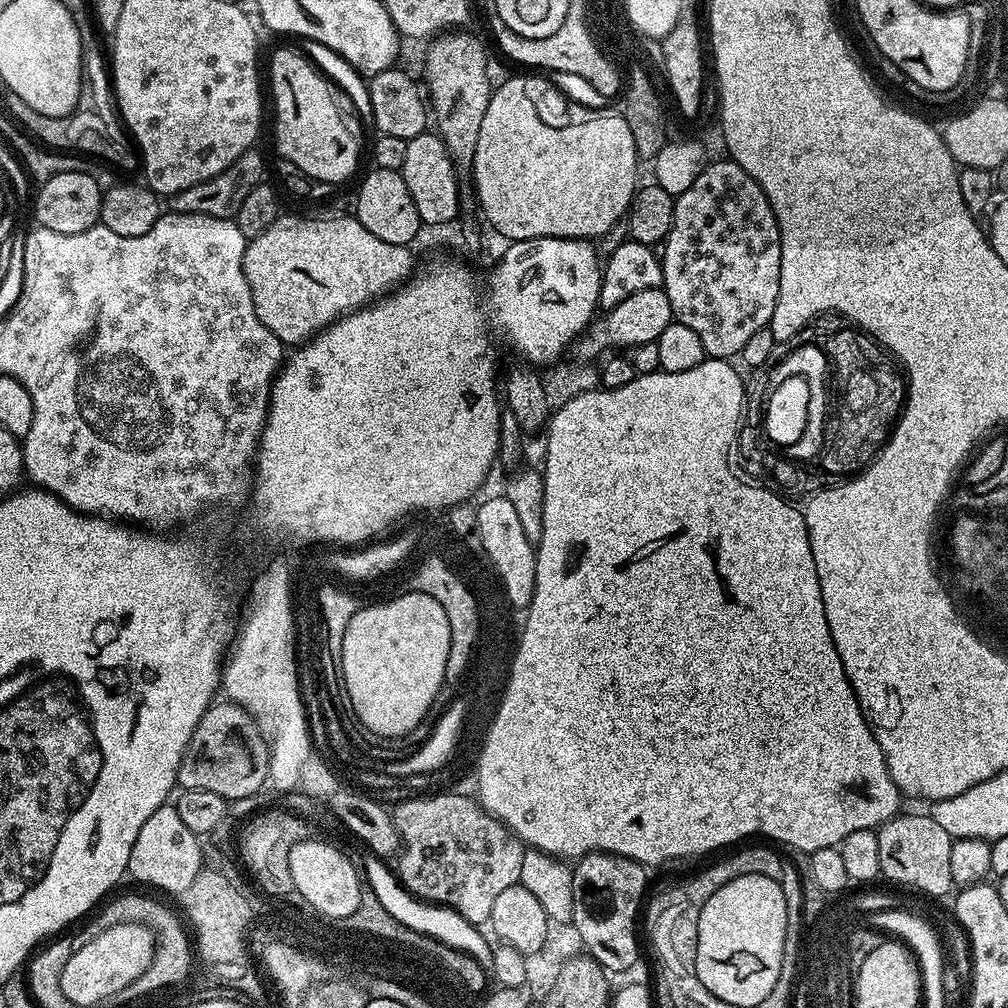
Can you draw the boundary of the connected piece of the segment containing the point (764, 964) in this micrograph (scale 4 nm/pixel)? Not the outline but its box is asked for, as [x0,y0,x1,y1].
[697,876,784,1006]

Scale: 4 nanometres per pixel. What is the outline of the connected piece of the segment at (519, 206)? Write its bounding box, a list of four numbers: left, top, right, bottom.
[471,74,638,242]

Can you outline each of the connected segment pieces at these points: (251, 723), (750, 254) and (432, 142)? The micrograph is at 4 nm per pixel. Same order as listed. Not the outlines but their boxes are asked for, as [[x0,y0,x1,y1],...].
[[176,703,270,802],[662,158,782,357],[399,130,459,226]]

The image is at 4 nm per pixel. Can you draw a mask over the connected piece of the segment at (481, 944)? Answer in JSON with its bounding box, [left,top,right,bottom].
[358,850,494,970]

